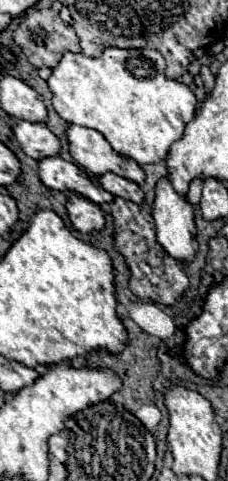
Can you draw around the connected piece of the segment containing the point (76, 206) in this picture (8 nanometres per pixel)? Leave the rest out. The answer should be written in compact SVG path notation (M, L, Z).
M73 195L67 201L67 213L69 213L69 219L71 219L73 227L79 233L99 231L99 229L105 227L105 215L103 215L103 211L99 209L99 205L95 205L87 197Z

